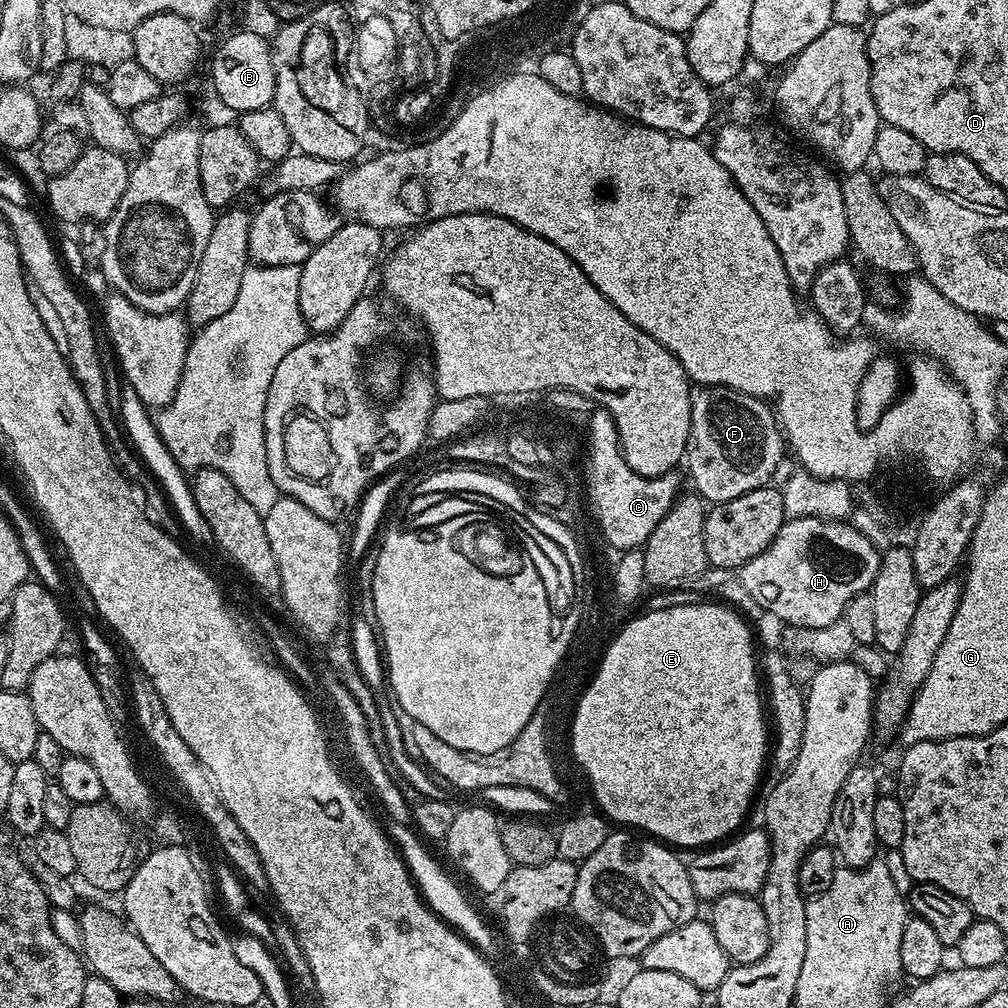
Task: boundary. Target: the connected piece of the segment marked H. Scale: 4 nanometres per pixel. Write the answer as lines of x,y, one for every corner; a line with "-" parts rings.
788,518
774,542
738,571
746,590
754,594
769,617
777,616
794,628
820,628
841,619
849,602
871,589
881,555
847,519

